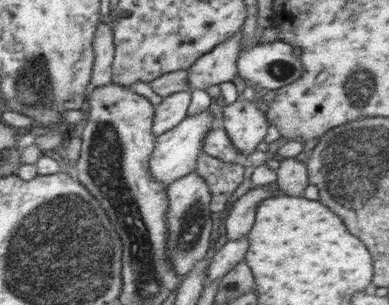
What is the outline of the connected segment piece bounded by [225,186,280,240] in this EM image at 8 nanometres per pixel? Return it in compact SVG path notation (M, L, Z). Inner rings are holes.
M255 186L234 202L226 217L227 240L240 240L242 236L246 236L254 224L257 205L266 198L280 194L267 187L269 186Z

